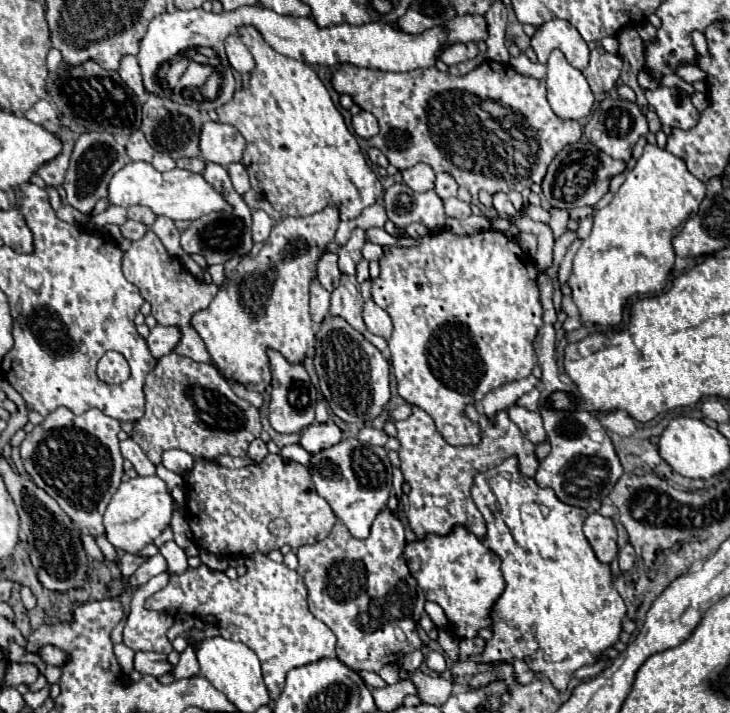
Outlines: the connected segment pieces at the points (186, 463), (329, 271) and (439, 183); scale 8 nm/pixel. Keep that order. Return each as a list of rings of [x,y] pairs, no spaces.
[[[169,450],[163,452],[163,466],[177,474],[189,474],[193,468],[193,456],[183,450]]]
[[[325,252],[317,264],[317,280],[327,292],[333,292],[339,286],[339,278],[341,278],[341,272],[337,268],[337,254]]]
[[[437,174],[437,180],[435,180],[435,192],[441,200],[447,200],[451,196],[457,196],[457,182],[453,180],[453,176],[449,174]]]

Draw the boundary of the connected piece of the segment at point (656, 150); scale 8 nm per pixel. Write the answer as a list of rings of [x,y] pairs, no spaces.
[[[647,144],[643,156],[637,160],[635,168],[627,174],[625,182],[613,196],[611,204],[597,210],[593,216],[593,230],[573,258],[573,270],[567,280],[571,288],[571,300],[579,308],[581,322],[591,322],[599,326],[617,326],[623,318],[625,304],[635,294],[657,294],[665,288],[667,276],[673,268],[675,252],[671,240],[681,232],[685,220],[697,212],[701,200],[705,198],[705,184],[697,180],[685,166],[685,162],[655,144]]]

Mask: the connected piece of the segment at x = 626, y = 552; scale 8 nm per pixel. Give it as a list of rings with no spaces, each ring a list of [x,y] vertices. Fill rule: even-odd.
[[[627,542],[621,550],[619,550],[619,568],[621,572],[627,572],[633,568],[633,560],[635,560],[635,550],[633,546]]]

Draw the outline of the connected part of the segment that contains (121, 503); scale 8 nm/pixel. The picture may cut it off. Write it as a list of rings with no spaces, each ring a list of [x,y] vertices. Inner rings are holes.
[[[135,476],[127,482],[121,482],[117,492],[113,494],[105,514],[103,514],[103,526],[105,526],[105,538],[121,552],[139,552],[147,544],[151,544],[171,522],[173,514],[173,498],[165,488],[165,482],[159,476]]]

